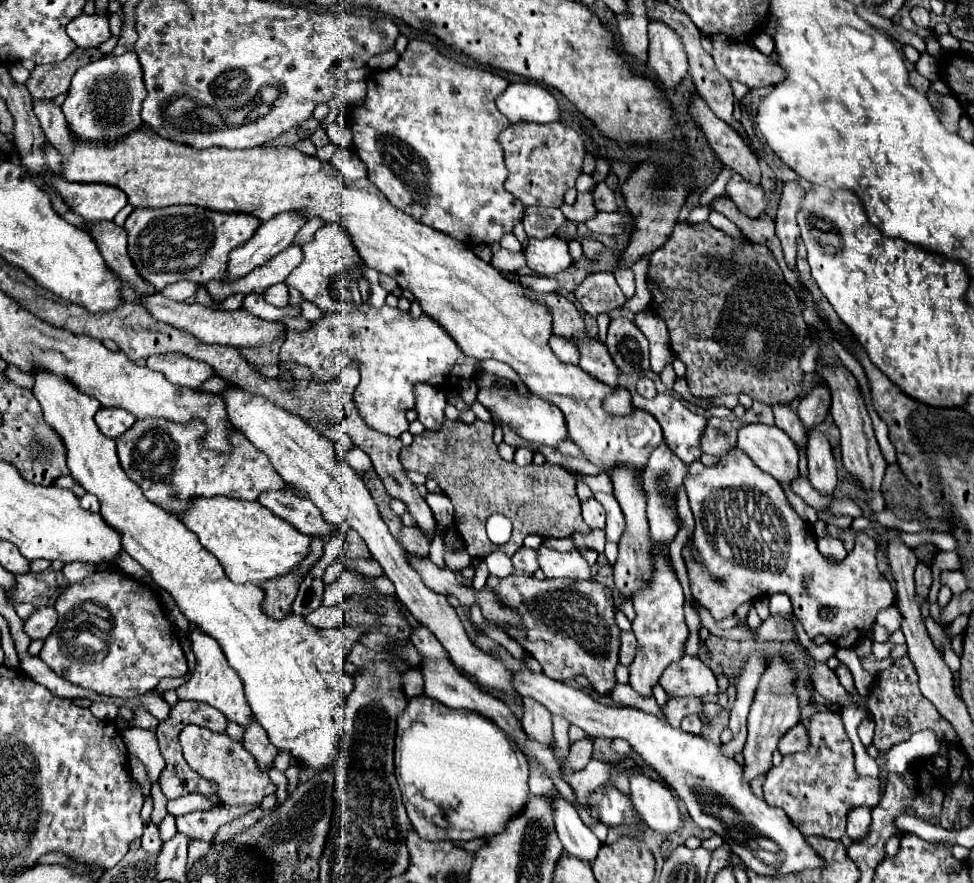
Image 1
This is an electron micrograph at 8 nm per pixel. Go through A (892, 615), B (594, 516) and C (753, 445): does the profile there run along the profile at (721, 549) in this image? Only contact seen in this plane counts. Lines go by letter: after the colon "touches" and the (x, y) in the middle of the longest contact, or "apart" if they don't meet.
A: touches (880, 610)
B: apart
C: touches (757, 465)

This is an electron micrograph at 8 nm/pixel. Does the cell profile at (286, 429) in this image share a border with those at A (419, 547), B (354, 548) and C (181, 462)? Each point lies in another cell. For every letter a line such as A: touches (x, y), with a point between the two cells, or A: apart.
A: touches (402, 546)
B: touches (363, 540)
C: touches (265, 454)

